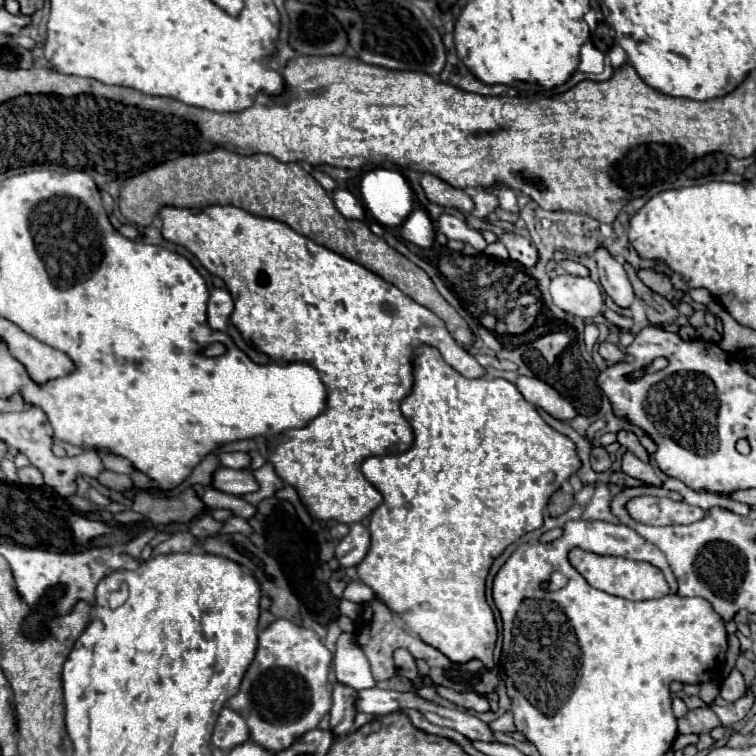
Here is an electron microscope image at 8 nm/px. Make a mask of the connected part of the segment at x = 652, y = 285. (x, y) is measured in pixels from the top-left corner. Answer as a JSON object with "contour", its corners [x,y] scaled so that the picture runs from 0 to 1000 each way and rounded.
{"contour":[[[848,356],[848,358],[843,358],[843,364],[861,385],[866,385],[872,390],[882,390],[888,385],[888,372],[877,361],[869,361],[864,356]]]}

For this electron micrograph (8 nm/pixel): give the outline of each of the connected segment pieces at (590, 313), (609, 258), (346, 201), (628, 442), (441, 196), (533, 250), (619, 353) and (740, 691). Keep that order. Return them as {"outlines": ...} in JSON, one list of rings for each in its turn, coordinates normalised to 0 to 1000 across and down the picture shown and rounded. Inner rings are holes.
{"outlines":[[[[739,364],[726,377],[731,401],[747,414],[769,422],[784,422],[798,409],[798,393],[792,377],[779,366]]],[[[798,327],[787,329],[784,340],[790,345],[790,356],[792,356],[792,366],[795,366],[795,377],[798,377],[800,388],[819,406],[832,406],[837,401],[840,390],[837,390],[837,380],[829,369],[829,361],[827,361],[824,351]]],[[[443,250],[443,253],[438,255],[438,261],[440,261],[440,269],[443,269],[443,274],[448,276],[448,282],[451,282],[454,287],[459,287],[459,290],[480,290],[483,276],[480,276],[480,271],[470,263],[467,255],[462,255],[459,250]]],[[[821,570],[821,573],[816,575],[816,583],[819,583],[821,591],[827,591],[827,594],[835,597],[837,602],[843,602],[848,610],[858,612],[858,599],[853,597],[853,591],[845,586],[845,581],[843,581],[837,573],[827,573],[827,570]]],[[[560,229],[557,234],[557,247],[565,258],[567,266],[586,271],[586,274],[599,274],[599,276],[612,276],[612,279],[626,279],[626,266],[623,261],[612,253],[612,250],[602,250],[594,242],[589,242],[586,237],[570,231],[570,229]]],[[[671,308],[671,311],[663,311],[660,319],[671,327],[673,340],[676,340],[679,345],[689,348],[692,353],[705,353],[705,351],[710,351],[713,335],[710,335],[710,327],[708,327],[700,316],[694,316],[694,313],[684,311],[684,308]]],[[[803,451],[792,454],[792,470],[795,470],[798,475],[808,478],[808,480],[816,480],[816,478],[821,478],[821,475],[832,475],[832,470],[827,470],[821,459],[816,459],[816,456],[811,456],[811,454],[803,454]]],[[[970,885],[956,901],[954,901],[954,922],[962,927],[962,930],[970,930],[975,925],[980,925],[985,919],[985,901],[983,901],[983,893]]]]}

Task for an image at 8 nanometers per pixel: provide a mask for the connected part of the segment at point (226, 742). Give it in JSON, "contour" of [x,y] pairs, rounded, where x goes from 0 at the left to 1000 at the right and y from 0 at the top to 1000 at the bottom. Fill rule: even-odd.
{"contour":[[[295,935],[287,956],[284,956],[284,967],[282,967],[282,985],[290,988],[292,993],[303,993],[316,983],[324,983],[329,978],[329,962],[324,956],[324,951],[311,943],[303,935]]]}

